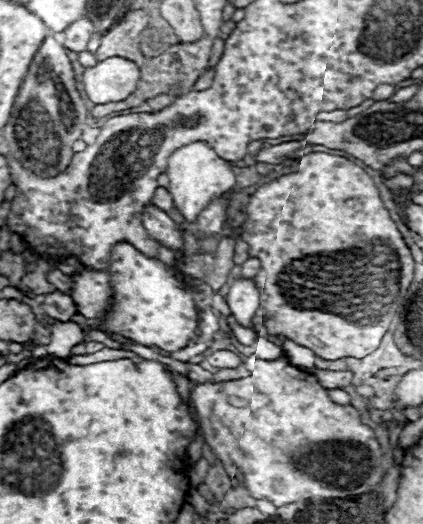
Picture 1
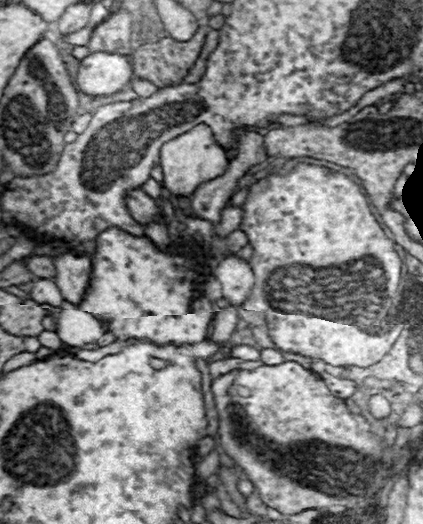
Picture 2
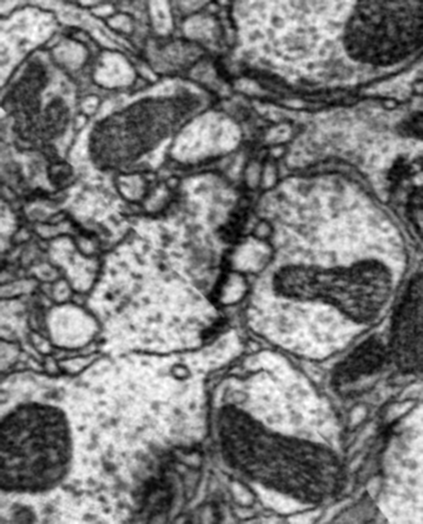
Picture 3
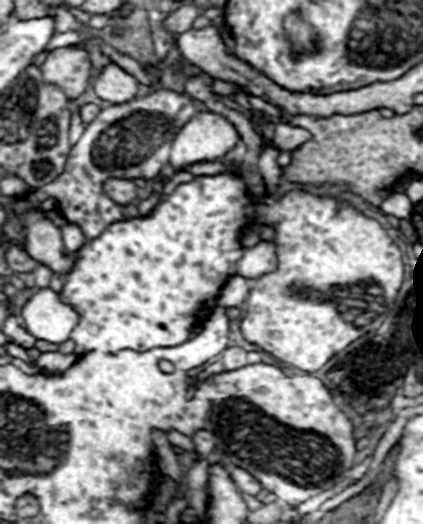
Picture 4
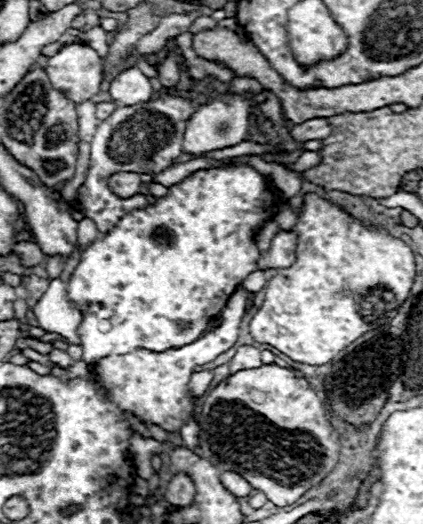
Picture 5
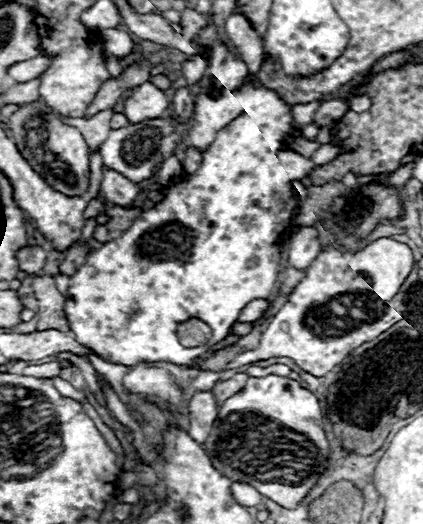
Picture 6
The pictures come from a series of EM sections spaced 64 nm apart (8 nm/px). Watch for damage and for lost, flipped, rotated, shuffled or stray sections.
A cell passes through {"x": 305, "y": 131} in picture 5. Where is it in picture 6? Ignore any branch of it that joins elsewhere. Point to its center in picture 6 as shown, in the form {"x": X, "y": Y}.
{"x": 329, "y": 112}

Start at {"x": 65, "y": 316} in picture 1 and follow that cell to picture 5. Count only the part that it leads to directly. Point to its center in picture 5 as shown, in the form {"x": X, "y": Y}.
{"x": 56, "y": 264}

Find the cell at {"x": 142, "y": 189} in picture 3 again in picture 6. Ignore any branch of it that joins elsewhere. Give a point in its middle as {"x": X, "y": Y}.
{"x": 116, "y": 187}

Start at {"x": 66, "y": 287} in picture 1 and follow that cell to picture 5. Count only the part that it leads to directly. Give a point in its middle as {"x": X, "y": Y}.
{"x": 30, "y": 254}

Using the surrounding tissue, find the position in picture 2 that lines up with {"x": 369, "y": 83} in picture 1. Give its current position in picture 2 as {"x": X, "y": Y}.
{"x": 355, "y": 91}

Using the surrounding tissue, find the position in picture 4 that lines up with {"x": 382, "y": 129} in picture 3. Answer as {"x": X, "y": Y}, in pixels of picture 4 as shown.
{"x": 379, "y": 139}

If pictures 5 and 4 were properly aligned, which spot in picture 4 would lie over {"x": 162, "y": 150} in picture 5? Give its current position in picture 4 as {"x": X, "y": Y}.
{"x": 151, "y": 152}

